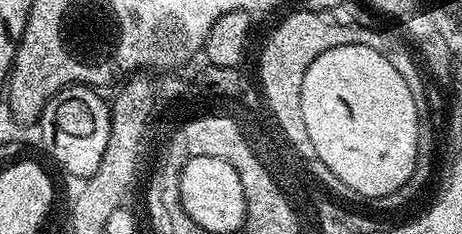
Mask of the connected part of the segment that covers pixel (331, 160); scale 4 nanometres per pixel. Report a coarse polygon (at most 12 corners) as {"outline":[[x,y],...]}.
{"outline":[[378,50],[318,54],[302,118],[361,198],[411,178],[414,94]]}

